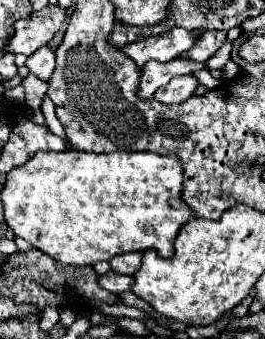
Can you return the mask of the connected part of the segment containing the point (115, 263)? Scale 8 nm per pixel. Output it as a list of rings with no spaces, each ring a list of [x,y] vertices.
[[[122,253],[122,255],[116,255],[110,259],[110,265],[112,265],[112,271],[118,271],[118,273],[124,273],[124,275],[134,275],[134,271],[138,271],[142,263],[142,253]]]

